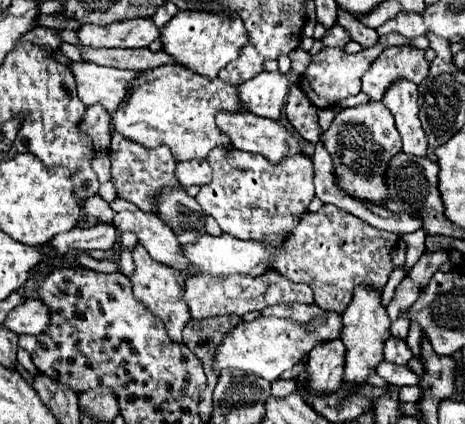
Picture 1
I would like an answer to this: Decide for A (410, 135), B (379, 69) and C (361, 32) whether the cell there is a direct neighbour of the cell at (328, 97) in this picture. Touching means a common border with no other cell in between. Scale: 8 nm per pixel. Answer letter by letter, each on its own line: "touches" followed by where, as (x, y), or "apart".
A: apart
B: touches (382, 51)
C: touches (373, 45)

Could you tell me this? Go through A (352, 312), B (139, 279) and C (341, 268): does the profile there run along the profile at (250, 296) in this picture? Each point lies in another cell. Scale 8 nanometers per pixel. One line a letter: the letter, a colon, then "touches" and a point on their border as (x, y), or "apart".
A: apart
B: touches (184, 299)
C: touches (264, 273)

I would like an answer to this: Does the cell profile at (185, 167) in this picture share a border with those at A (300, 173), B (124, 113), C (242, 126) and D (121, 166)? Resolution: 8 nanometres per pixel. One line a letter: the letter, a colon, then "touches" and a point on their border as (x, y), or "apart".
A: touches (211, 173)
B: touches (191, 159)
C: apart
D: touches (177, 176)

